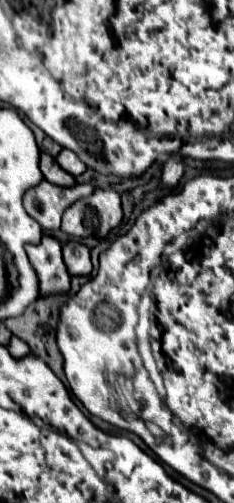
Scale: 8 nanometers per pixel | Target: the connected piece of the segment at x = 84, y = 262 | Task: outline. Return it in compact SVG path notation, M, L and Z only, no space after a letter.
M75 240L67 242L63 246L63 260L65 260L69 274L73 274L73 276L87 276L93 270L91 258L89 258L89 248L81 242L75 242Z

